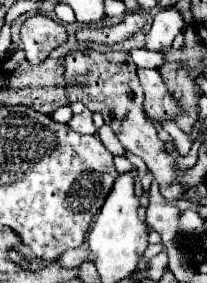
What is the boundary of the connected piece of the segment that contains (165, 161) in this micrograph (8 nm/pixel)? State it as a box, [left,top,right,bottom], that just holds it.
[65,52,185,200]

